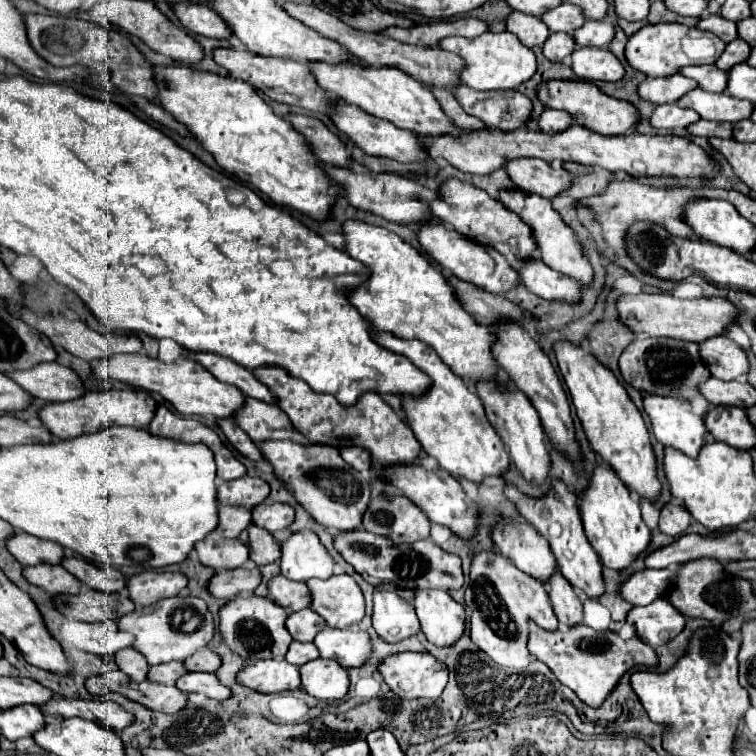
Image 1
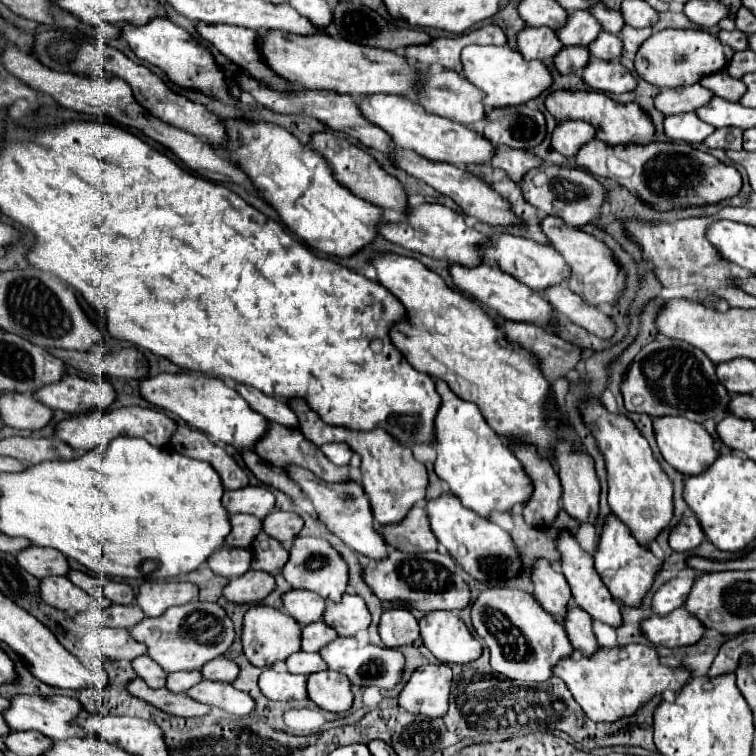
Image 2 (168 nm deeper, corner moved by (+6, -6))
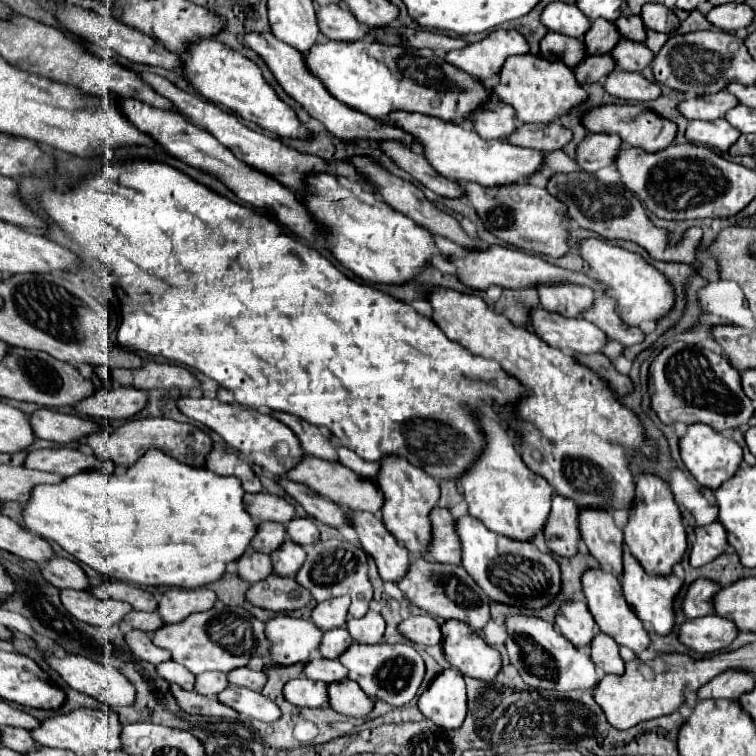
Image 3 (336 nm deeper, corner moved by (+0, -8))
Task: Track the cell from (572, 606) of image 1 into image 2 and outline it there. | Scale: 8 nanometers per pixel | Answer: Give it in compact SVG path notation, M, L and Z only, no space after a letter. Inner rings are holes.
M577 604L567 606L563 626L577 656L589 656L593 654L593 650L597 650L597 640L591 628L591 616L585 610L581 610Z

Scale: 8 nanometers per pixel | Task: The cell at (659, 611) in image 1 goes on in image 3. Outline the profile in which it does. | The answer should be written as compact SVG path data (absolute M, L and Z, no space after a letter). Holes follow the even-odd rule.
M711 614L699 620L687 620L679 630L679 640L699 654L713 654L727 648L737 632L737 626L729 618Z

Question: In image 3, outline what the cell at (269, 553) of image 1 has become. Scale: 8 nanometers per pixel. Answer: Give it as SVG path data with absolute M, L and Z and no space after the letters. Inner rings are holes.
M287 540L287 544L283 544L283 548L279 548L279 552L271 554L275 574L279 574L279 576L295 576L297 570L303 566L305 556L307 554L299 544Z

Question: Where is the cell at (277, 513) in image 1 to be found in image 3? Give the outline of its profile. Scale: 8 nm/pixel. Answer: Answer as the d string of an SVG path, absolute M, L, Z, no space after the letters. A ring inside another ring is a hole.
M295 518L291 524L287 524L287 536L297 544L311 546L319 540L319 528L309 518Z

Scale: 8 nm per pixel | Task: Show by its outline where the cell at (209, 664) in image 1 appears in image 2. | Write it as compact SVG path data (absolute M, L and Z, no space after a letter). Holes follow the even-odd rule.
M215 658L211 662L207 662L203 668L201 668L201 674L203 678L207 680L221 680L221 682L233 682L233 678L237 678L239 674L239 668L233 660L229 658Z

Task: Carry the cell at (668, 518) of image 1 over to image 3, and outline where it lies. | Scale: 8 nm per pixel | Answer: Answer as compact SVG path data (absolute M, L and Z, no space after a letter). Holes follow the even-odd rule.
M713 522L709 526L699 526L695 534L697 534L697 542L693 544L691 554L689 554L691 566L703 566L725 552L727 530L723 524Z

